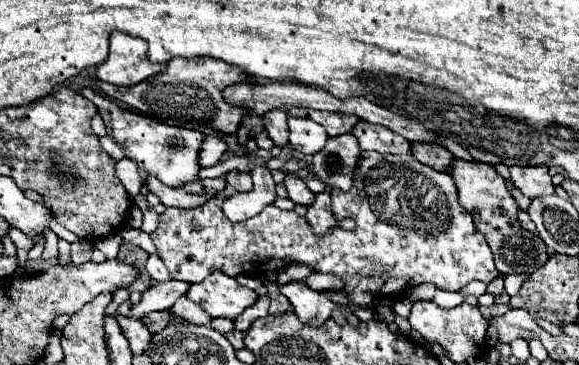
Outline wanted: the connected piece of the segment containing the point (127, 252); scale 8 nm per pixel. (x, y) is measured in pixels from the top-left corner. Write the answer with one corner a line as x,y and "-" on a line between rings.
123,241
121,243
121,249
119,249
119,261
127,261
129,265
135,265
137,269
139,269
139,277
137,279
141,279
141,281
151,281
151,277
147,277
147,269
145,269
145,263
147,263
147,257
149,257
149,253
145,253
141,247
137,247
137,245
133,245
133,243
129,243
129,241

